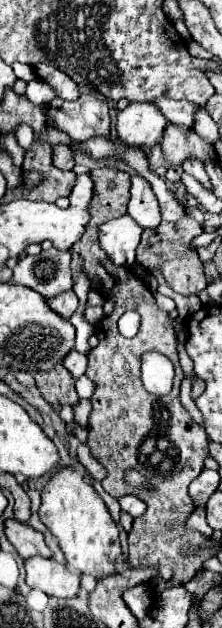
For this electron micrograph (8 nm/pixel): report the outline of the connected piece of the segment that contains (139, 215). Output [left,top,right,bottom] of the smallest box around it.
[128,176,160,230]

